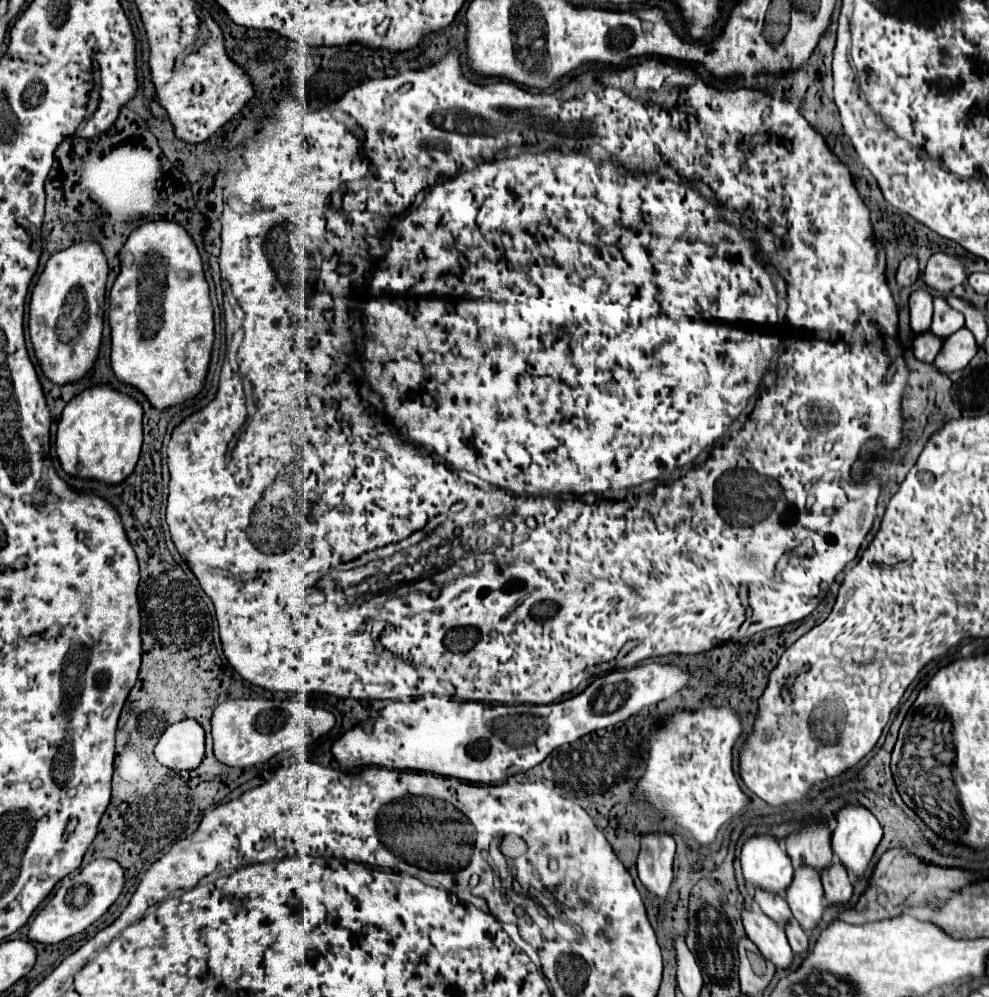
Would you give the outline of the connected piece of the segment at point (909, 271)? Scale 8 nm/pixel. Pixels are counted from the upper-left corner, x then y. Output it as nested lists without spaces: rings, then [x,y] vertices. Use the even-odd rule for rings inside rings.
[[[908,255],[900,261],[900,267],[898,267],[898,275],[896,275],[896,281],[900,287],[910,287],[920,275],[920,269],[918,269],[918,259],[914,255]]]

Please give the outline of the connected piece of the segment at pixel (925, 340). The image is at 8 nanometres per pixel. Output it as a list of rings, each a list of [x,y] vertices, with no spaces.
[[[924,331],[920,335],[914,337],[914,355],[916,359],[920,361],[926,361],[926,363],[932,363],[936,359],[936,355],[940,353],[942,349],[942,339],[938,335],[934,335],[932,331]]]

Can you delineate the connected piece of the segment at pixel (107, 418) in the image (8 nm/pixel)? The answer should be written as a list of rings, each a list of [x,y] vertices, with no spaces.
[[[106,383],[92,385],[74,395],[58,421],[56,453],[66,473],[100,479],[104,483],[124,481],[136,467],[142,447],[142,405]]]

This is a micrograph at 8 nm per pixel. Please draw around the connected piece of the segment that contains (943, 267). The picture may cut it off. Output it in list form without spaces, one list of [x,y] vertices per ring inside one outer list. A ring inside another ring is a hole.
[[[934,253],[928,259],[926,271],[924,271],[924,281],[928,287],[940,291],[940,293],[950,293],[954,287],[964,285],[966,281],[966,269],[960,257],[950,255],[950,253]]]

